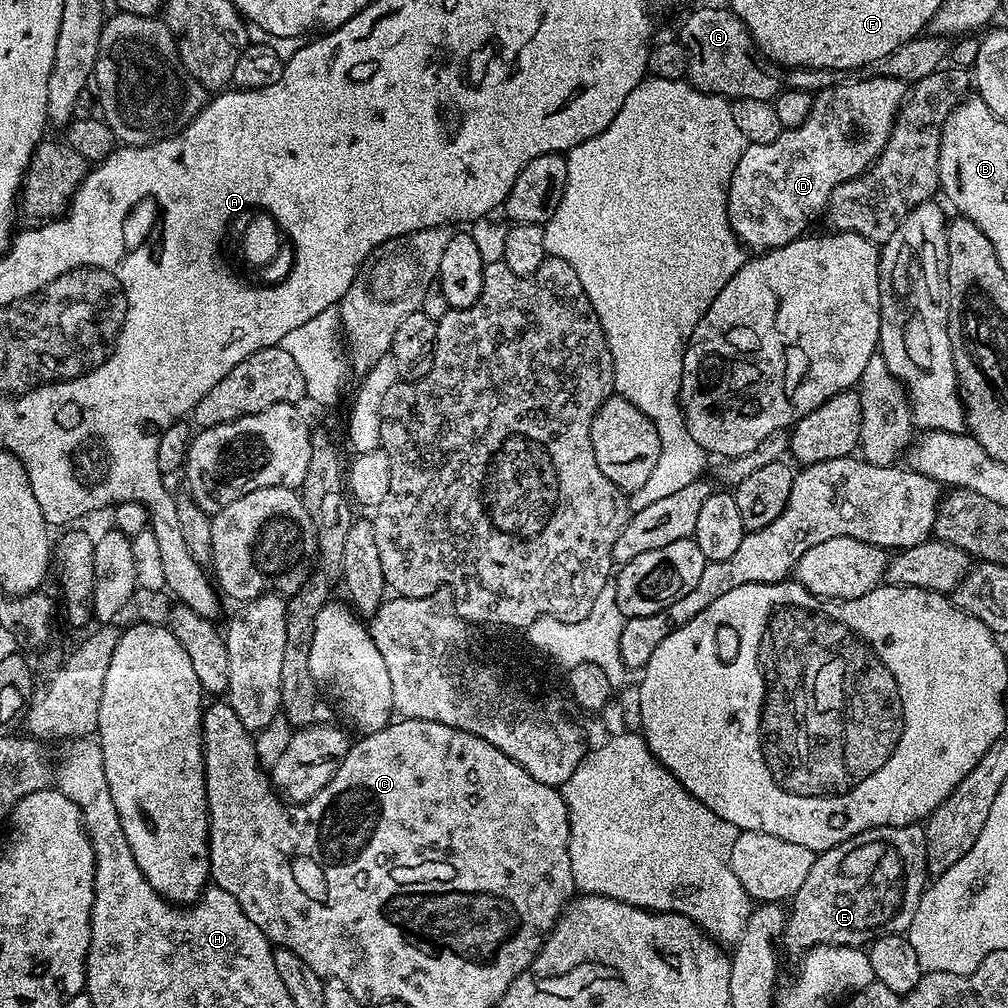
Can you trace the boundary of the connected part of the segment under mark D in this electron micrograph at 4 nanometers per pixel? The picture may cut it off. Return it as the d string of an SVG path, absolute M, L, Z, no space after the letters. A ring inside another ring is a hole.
M874 78L823 88L813 95L812 109L802 126L784 129L774 142L749 144L742 158L738 158L738 166L734 166L728 187L730 226L745 249L769 252L771 248L781 248L805 235L811 229L808 227L825 215L832 191L842 182L868 171L880 155L892 136L892 123L909 91L909 85L894 78Z

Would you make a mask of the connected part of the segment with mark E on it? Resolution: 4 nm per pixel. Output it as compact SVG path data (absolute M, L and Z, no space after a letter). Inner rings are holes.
M920 824L882 826L851 836L846 842L817 855L814 866L810 866L810 874L806 874L806 882L798 886L790 901L792 912L790 908L783 939L788 940L792 948L807 950L820 944L864 946L877 936L907 933L928 879L926 838Z

